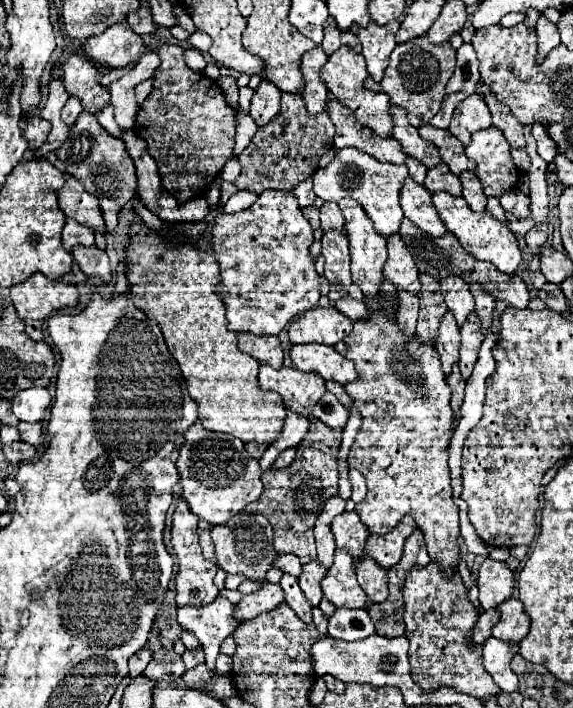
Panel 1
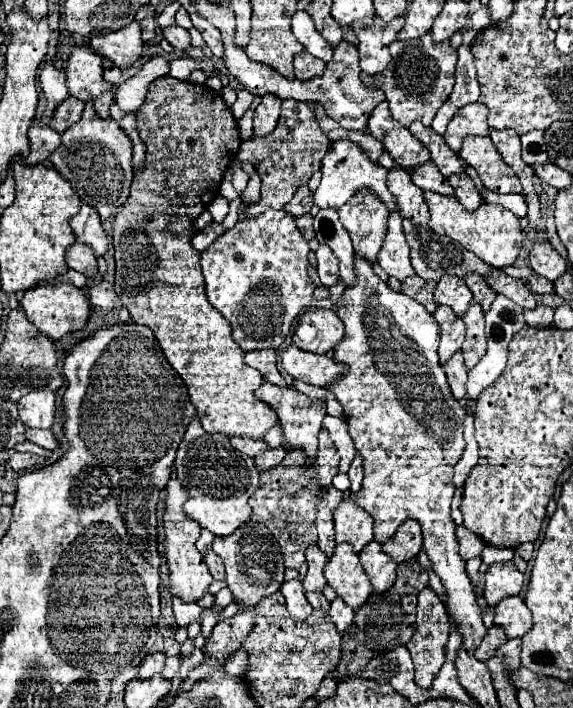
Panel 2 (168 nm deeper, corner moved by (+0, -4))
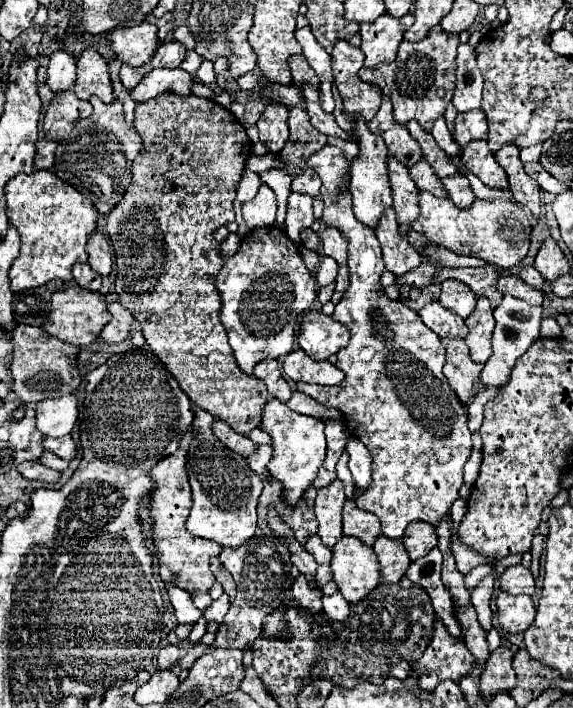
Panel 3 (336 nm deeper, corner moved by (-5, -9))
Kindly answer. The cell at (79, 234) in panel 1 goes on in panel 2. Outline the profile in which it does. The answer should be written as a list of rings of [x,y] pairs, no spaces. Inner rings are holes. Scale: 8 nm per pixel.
[[[77,241],[75,245],[71,245],[71,249],[67,249],[65,259],[67,259],[69,269],[83,273],[87,279],[97,277],[97,259],[93,257],[93,251],[87,245],[81,245]]]

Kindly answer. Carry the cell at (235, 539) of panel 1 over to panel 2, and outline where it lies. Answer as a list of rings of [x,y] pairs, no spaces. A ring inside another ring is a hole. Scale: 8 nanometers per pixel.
[[[249,521],[229,537],[215,537],[213,551],[225,563],[227,587],[231,589],[233,601],[239,605],[239,611],[255,607],[263,597],[277,593],[279,587],[283,585],[285,565],[281,547],[265,525],[253,525],[253,521]]]

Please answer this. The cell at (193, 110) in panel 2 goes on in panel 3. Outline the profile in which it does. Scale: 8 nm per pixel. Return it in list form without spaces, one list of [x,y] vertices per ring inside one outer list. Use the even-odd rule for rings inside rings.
[[[158,94],[158,98],[138,104],[134,128],[142,138],[142,150],[132,164],[132,184],[108,214],[106,226],[118,264],[118,300],[140,322],[148,346],[166,364],[192,404],[246,436],[260,426],[268,392],[262,380],[242,372],[234,362],[226,330],[218,318],[220,294],[214,278],[224,260],[218,256],[218,242],[212,234],[216,228],[234,220],[232,202],[236,200],[236,186],[244,172],[246,158],[252,154],[252,142],[228,108],[194,94]]]

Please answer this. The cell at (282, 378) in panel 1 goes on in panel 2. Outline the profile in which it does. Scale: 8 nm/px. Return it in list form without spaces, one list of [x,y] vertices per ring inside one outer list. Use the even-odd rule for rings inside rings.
[[[263,383],[257,391],[255,397],[259,401],[263,401],[265,405],[269,405],[277,417],[279,417],[279,425],[283,429],[283,447],[293,451],[293,449],[301,449],[305,451],[305,465],[311,465],[317,459],[317,447],[319,447],[319,431],[321,431],[321,421],[325,417],[325,403],[319,399],[311,399],[305,397],[299,391],[293,391],[293,387],[277,387],[273,383]]]

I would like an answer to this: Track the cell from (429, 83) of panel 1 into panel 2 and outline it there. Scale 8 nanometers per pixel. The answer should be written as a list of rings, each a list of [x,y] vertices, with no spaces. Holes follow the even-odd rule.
[[[429,33],[419,39],[411,39],[411,41],[393,41],[389,45],[389,49],[391,49],[391,57],[393,57],[391,65],[383,73],[377,73],[377,75],[361,73],[361,81],[369,87],[379,87],[385,91],[393,119],[397,119],[405,127],[409,127],[413,121],[419,119],[425,127],[429,127],[435,113],[439,111],[439,107],[445,103],[445,99],[453,91],[453,83],[455,83],[453,73],[455,73],[455,63],[457,63],[457,51],[449,45],[449,41],[435,43]]]

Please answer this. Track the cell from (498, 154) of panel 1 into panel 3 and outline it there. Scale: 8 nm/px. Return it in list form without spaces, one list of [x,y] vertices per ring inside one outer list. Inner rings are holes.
[[[474,140],[468,142],[462,148],[462,164],[476,174],[488,188],[496,188],[496,190],[506,190],[508,188],[508,178],[506,172],[502,170],[502,166],[498,166],[494,154],[488,150],[488,142],[486,140]]]

